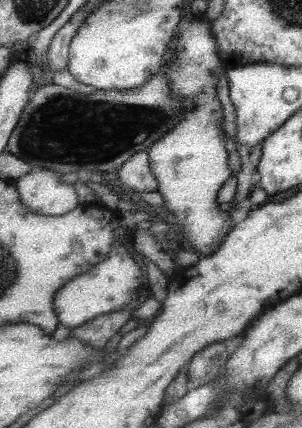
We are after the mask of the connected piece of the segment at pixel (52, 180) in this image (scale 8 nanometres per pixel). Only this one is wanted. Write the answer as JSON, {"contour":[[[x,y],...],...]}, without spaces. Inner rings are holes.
{"contour":[[[36,170],[16,182],[20,202],[31,211],[47,215],[65,215],[80,206],[80,196],[73,184],[60,180],[52,170]]]}

